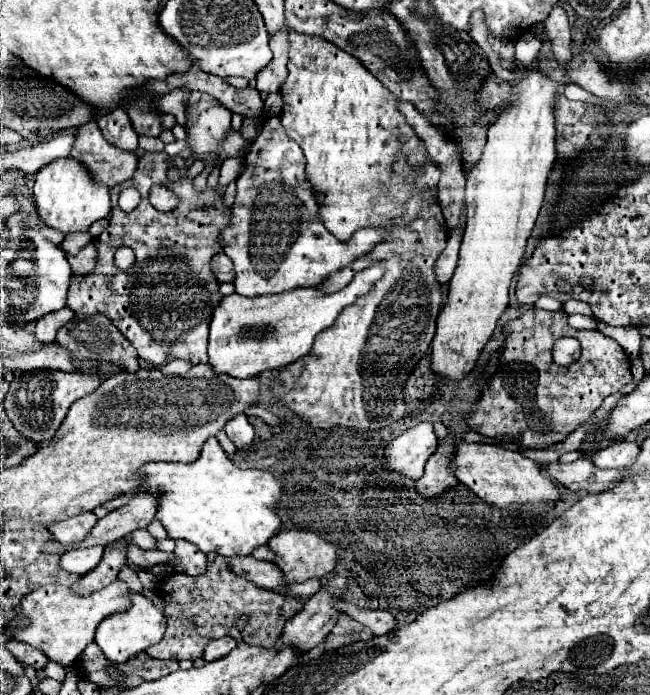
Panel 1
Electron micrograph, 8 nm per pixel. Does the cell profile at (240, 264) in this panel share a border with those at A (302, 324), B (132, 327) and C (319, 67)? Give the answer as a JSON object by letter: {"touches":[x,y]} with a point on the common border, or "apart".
{"A":{"touches":[275,294]},"B":{"touches":[220,229]},"C":{"touches":[314,196]}}

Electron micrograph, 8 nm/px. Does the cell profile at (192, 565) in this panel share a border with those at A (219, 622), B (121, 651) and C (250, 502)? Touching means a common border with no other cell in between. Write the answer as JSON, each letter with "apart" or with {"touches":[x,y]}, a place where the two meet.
{"A":{"touches":[195,574]},"B":"apart","C":{"touches":[192,543]}}

